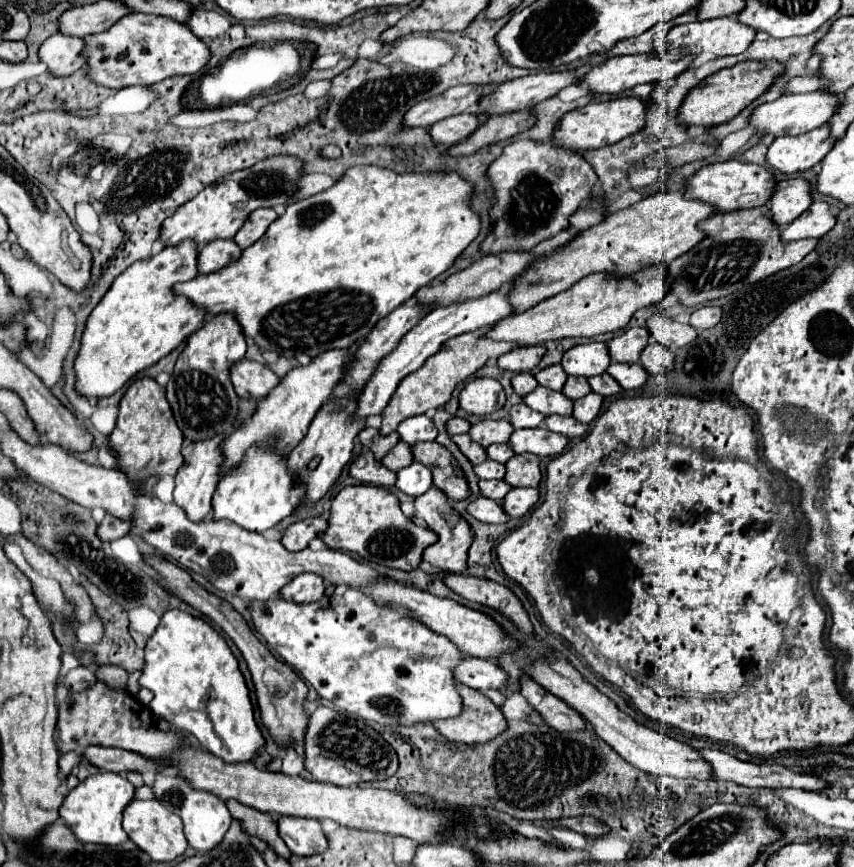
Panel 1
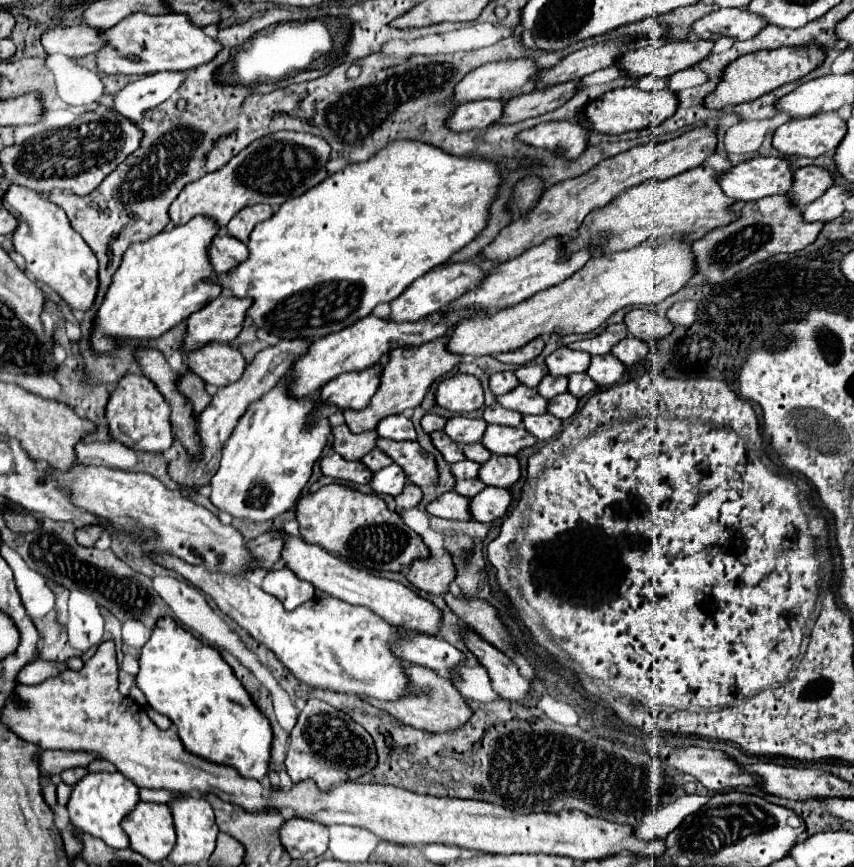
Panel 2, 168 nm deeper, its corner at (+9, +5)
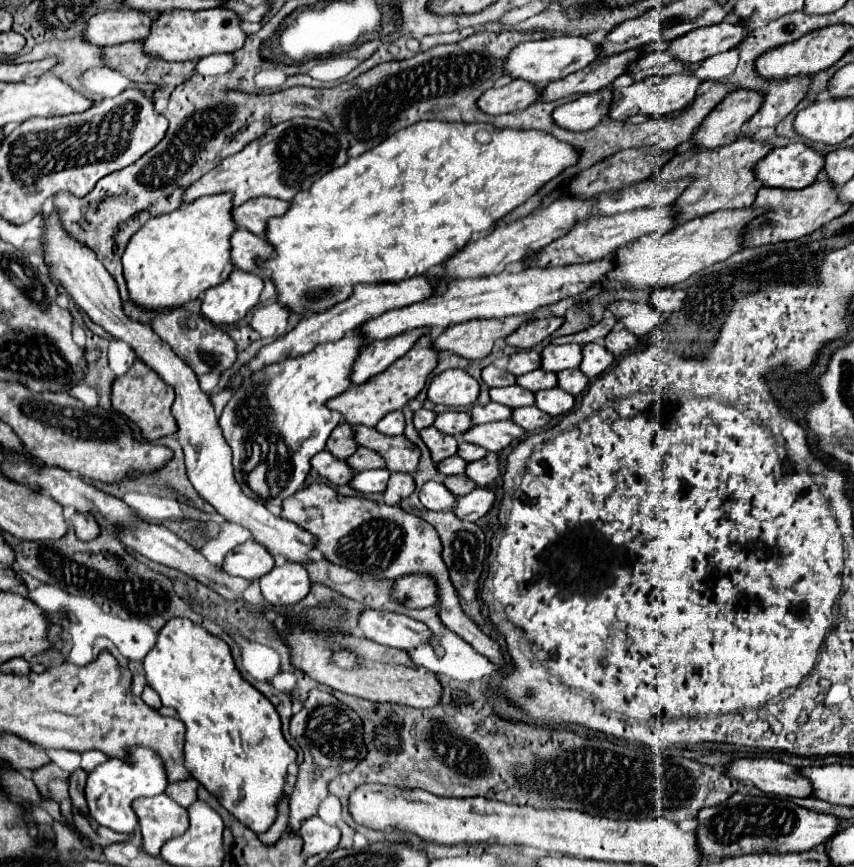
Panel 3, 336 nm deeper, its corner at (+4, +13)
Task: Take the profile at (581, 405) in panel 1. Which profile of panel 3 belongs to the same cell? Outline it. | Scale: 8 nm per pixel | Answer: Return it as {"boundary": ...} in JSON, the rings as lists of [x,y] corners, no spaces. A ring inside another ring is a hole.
{"boundary":[[[552,388],[552,390],[540,390],[534,394],[534,404],[536,408],[540,408],[542,412],[550,414],[550,416],[558,416],[558,414],[566,414],[572,410],[574,406],[574,398],[560,390],[560,388]]]}

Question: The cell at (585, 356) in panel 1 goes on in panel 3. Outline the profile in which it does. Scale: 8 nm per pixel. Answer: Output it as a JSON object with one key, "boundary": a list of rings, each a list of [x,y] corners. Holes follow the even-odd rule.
{"boundary":[[[548,344],[542,350],[542,368],[546,372],[560,372],[566,368],[578,368],[582,360],[582,346],[578,344]]]}

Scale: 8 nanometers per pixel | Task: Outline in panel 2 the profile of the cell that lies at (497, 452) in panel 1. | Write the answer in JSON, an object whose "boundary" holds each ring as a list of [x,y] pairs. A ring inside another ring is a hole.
{"boundary":[[[481,442],[463,446],[463,452],[465,452],[465,456],[467,456],[469,460],[475,460],[475,462],[479,462],[479,464],[485,464],[485,462],[493,456],[491,452],[487,452],[487,448],[483,448],[483,444],[481,444]]]}

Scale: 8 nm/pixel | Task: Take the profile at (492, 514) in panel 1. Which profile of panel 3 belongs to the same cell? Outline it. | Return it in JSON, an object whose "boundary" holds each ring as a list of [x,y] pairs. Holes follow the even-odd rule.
{"boundary":[[[430,480],[420,490],[420,502],[428,510],[452,510],[452,506],[456,502],[456,496],[450,494],[442,482]]]}

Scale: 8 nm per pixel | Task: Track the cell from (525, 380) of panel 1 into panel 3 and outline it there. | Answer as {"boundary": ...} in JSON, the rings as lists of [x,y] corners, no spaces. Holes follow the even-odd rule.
{"boundary":[[[494,364],[486,366],[482,370],[482,380],[486,382],[486,386],[512,386],[516,382],[516,376],[512,376],[508,370],[500,370]]]}

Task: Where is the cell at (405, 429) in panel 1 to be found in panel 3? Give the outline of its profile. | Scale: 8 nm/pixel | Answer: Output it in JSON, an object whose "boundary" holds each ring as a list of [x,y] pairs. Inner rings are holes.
{"boundary":[[[400,410],[386,414],[378,424],[376,424],[378,432],[386,434],[386,436],[400,436],[404,432],[404,416]]]}

